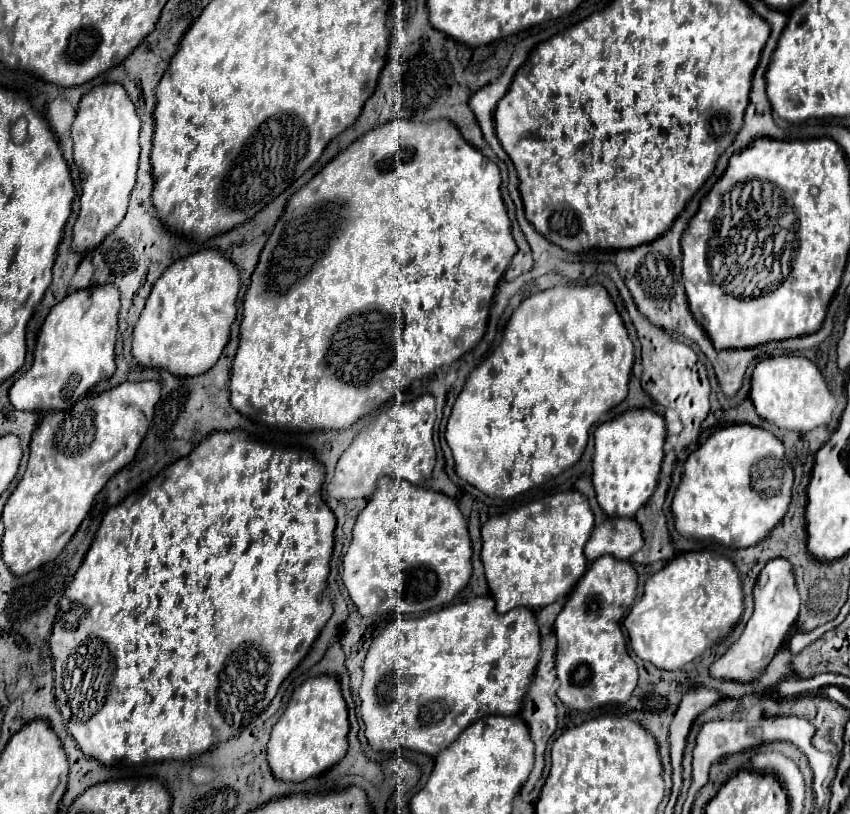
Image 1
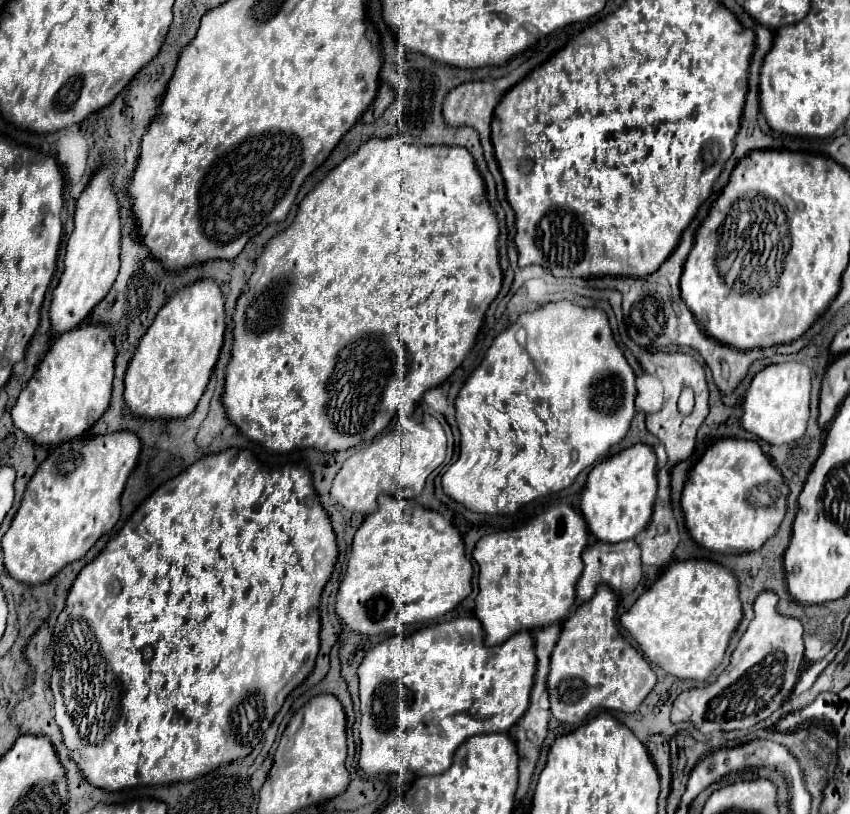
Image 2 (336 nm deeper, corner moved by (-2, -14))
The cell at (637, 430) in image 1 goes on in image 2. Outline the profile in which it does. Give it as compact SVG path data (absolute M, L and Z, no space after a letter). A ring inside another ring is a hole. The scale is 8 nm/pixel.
M635 444L603 462L599 462L587 476L585 494L581 498L581 514L589 530L609 544L633 540L653 514L657 494L657 456L651 446Z

